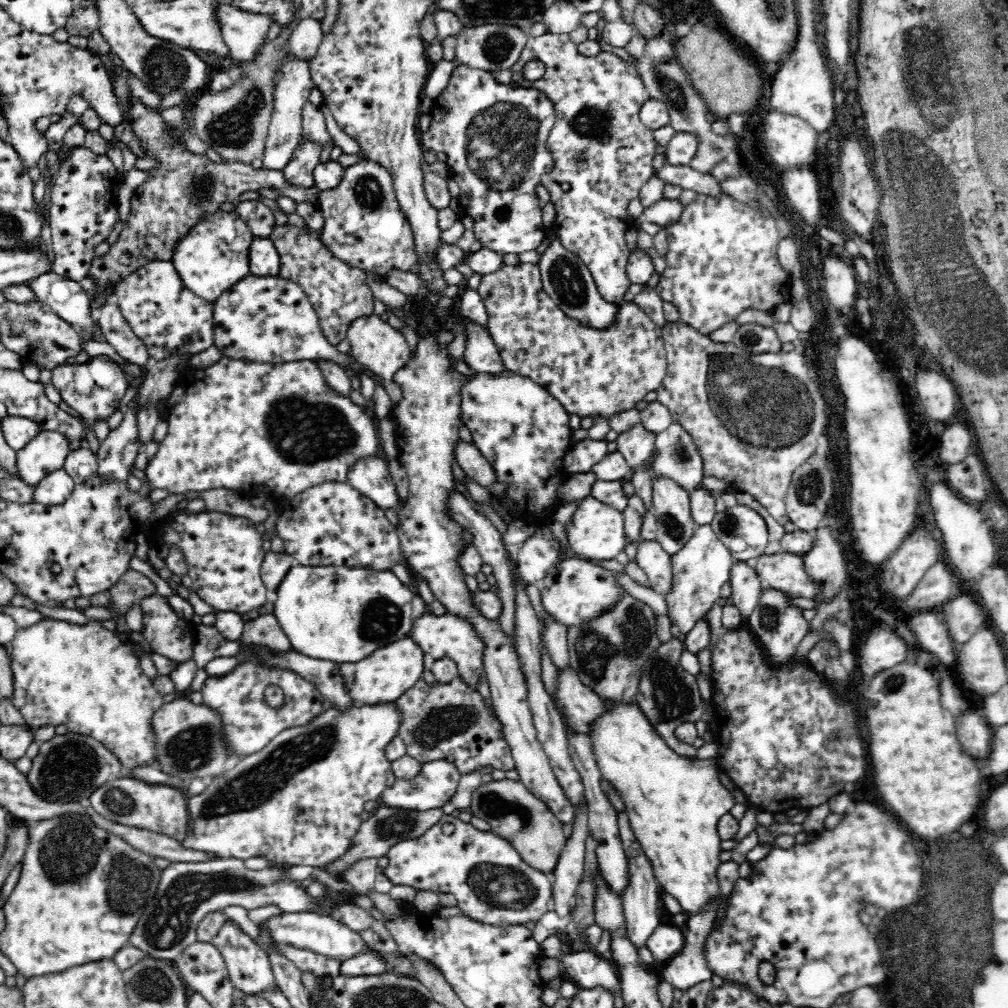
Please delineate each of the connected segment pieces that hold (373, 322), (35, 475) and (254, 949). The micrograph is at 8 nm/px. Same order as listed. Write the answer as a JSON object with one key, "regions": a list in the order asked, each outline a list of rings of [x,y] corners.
{"regions":[[[[378,315],[357,318],[350,324],[346,334],[350,341],[350,356],[364,368],[370,369],[373,374],[382,378],[381,383],[389,396],[388,399],[393,406],[396,406],[401,401],[403,394],[400,385],[393,379],[394,374],[399,372],[400,368],[404,368],[413,356],[406,338],[399,330],[388,325],[384,317]]],[[[40,431],[17,451],[16,470],[21,480],[36,486],[51,472],[62,469],[69,455],[69,444],[61,432]]],[[[226,917],[226,922],[220,926],[218,934],[214,936],[211,943],[222,953],[234,988],[239,988],[245,993],[266,992],[276,988],[276,979],[266,950],[250,939],[229,917]]]]}

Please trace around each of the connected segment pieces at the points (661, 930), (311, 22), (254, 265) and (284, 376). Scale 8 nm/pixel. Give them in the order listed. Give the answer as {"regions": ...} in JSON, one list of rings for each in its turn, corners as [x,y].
{"regions":[[[[660,923],[650,934],[646,946],[653,958],[665,964],[682,950],[685,942],[685,929],[675,924]]],[[[305,15],[295,27],[287,42],[288,52],[296,55],[300,60],[309,61],[316,56],[320,43],[325,36],[321,21]]],[[[256,238],[250,246],[248,259],[251,275],[279,276],[280,254],[269,238]]],[[[222,356],[222,358],[212,366],[203,370],[200,374],[194,374],[176,384],[170,396],[164,404],[164,419],[168,423],[168,433],[166,437],[159,442],[159,448],[156,454],[148,461],[145,468],[145,475],[148,478],[148,484],[152,489],[166,489],[168,493],[184,494],[187,491],[202,492],[206,490],[228,489],[236,491],[249,500],[258,494],[265,493],[272,497],[288,496],[292,499],[298,493],[319,486],[331,481],[340,483],[349,483],[346,478],[348,470],[362,458],[384,458],[381,451],[381,442],[378,423],[369,411],[353,403],[351,398],[342,396],[336,392],[326,382],[320,367],[313,360],[292,360],[290,362],[280,362],[280,364],[270,364],[261,362],[250,362],[249,360],[234,360]]]]}

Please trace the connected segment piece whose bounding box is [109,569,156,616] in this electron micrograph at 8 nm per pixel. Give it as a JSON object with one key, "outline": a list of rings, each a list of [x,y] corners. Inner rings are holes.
{"outline":[[[128,569],[109,591],[111,610],[123,616],[132,604],[156,593],[154,583],[145,574],[132,569]]]}

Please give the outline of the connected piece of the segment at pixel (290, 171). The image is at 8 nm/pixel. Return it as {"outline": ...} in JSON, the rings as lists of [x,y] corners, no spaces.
{"outline":[[[301,141],[294,149],[289,163],[281,170],[285,181],[302,188],[315,186],[313,170],[320,162],[322,150],[322,145],[316,141]]]}

